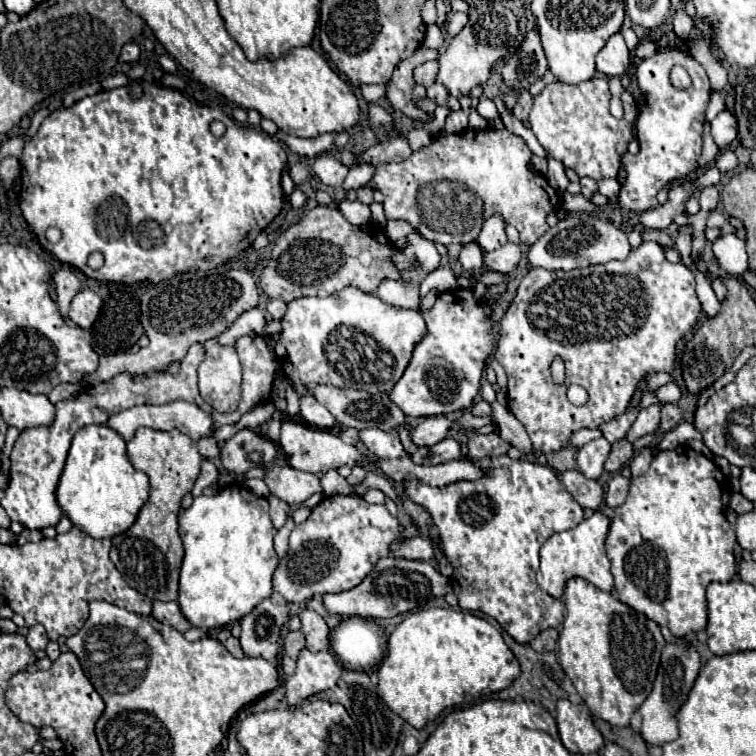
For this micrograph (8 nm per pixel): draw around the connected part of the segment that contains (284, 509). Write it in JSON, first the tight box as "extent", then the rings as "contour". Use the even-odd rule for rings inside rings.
{"extent":[268,494,290,528],"contour":[[[274,494],[268,496],[268,502],[270,502],[270,516],[272,516],[272,522],[276,528],[282,528],[284,522],[288,520],[288,514],[290,514],[290,506],[286,502],[282,502],[280,498],[276,498]]]}

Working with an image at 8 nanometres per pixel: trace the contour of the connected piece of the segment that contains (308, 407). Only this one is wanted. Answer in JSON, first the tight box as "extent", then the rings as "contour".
{"extent":[300,396,336,430],"contour":[[[302,396],[300,398],[300,414],[310,426],[326,428],[326,430],[336,426],[336,418],[322,404],[318,404],[312,396]]]}

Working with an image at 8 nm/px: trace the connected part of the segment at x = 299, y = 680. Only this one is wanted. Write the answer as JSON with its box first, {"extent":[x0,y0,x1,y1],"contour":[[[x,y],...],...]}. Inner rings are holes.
{"extent":[286,650,342,706],"contour":[[[302,650],[302,654],[298,656],[296,674],[286,682],[286,700],[288,704],[296,706],[302,700],[310,698],[312,694],[336,686],[340,676],[342,676],[342,668],[328,650],[318,654],[312,654],[310,650]]]}

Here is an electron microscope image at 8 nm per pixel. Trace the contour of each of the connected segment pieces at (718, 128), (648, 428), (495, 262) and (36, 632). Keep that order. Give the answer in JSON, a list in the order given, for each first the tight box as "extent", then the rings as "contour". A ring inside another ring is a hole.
[{"extent":[712,112,738,150],"contour":[[[720,112],[714,122],[712,122],[712,138],[718,144],[720,150],[724,150],[726,146],[730,146],[738,136],[736,130],[736,118],[730,112]]]},{"extent":[626,404,660,443],"contour":[[[652,404],[648,408],[642,408],[636,422],[630,426],[626,438],[633,443],[636,438],[654,432],[658,428],[658,424],[660,424],[660,404]]]},{"extent":[484,244,522,274],"contour":[[[506,244],[494,252],[486,252],[484,254],[484,264],[488,270],[496,270],[496,272],[502,272],[502,274],[508,274],[516,268],[516,264],[520,262],[520,256],[522,256],[522,250],[520,246],[516,244]]]},{"extent":[26,624,48,652],"contour":[[[40,624],[32,626],[30,632],[28,632],[28,636],[26,636],[26,640],[28,640],[28,646],[30,646],[34,652],[36,652],[36,650],[44,650],[46,644],[48,644],[48,636],[46,636],[44,626],[40,626]]]}]

